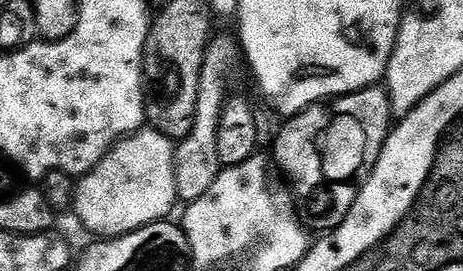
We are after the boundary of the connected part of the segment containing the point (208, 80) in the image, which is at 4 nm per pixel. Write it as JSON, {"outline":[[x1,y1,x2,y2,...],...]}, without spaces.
{"outline":[[204,63,200,69,198,104,196,105,195,123,190,134,181,139,175,147,175,188,176,195,185,203,201,198,209,190,216,179,222,165,217,154,217,130,222,105,226,101,226,82,229,66,216,66,216,70,208,70]]}

